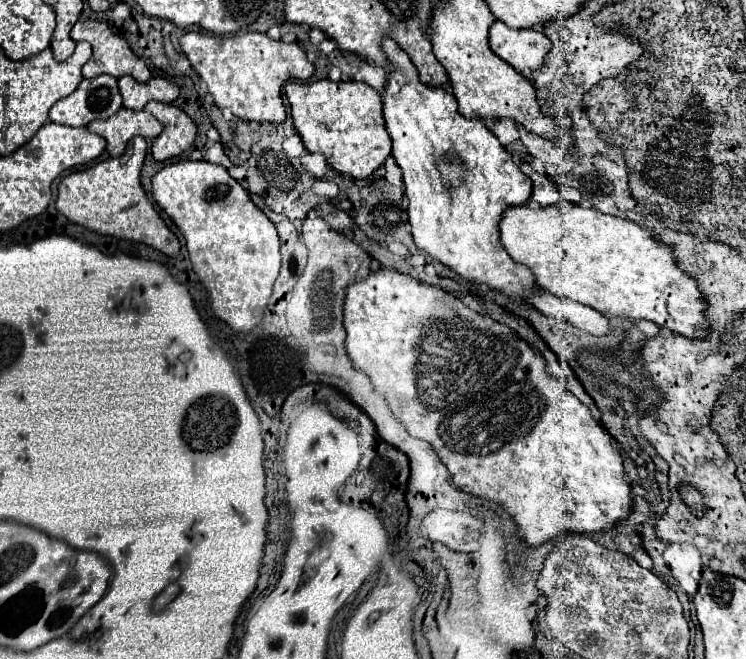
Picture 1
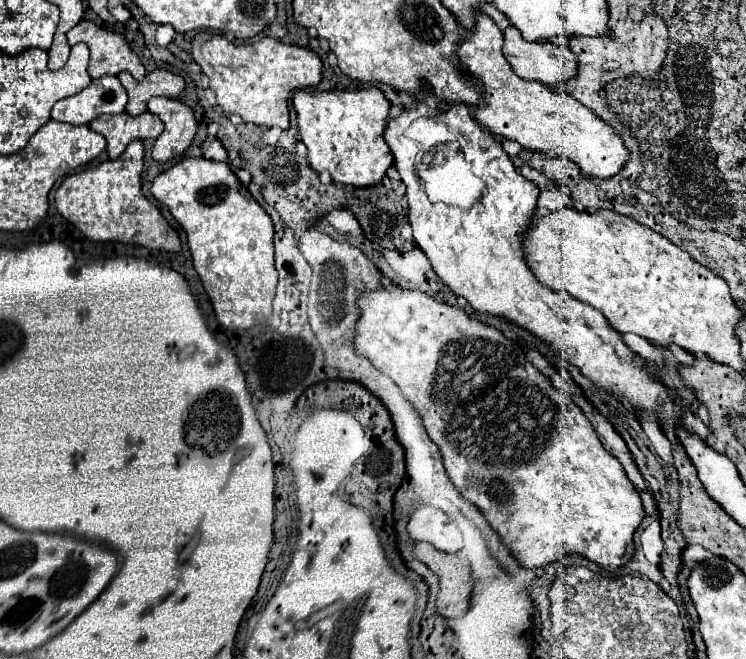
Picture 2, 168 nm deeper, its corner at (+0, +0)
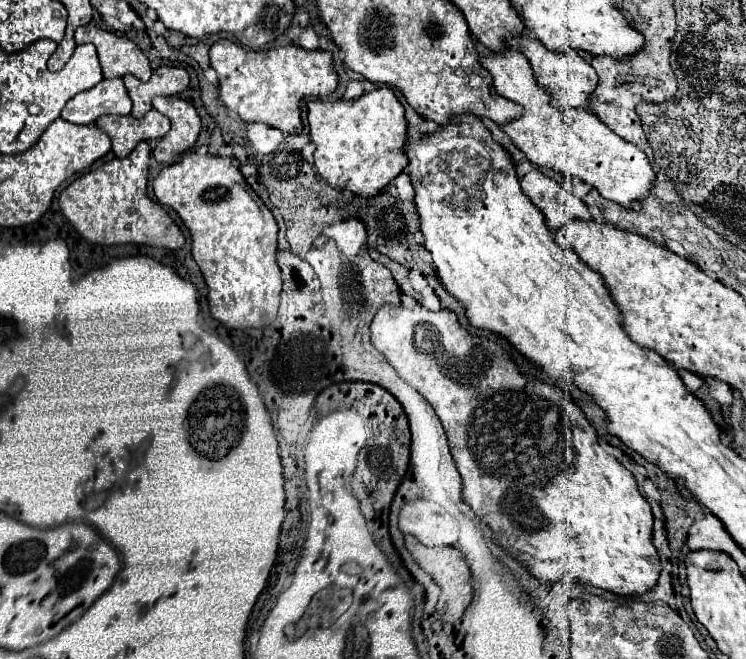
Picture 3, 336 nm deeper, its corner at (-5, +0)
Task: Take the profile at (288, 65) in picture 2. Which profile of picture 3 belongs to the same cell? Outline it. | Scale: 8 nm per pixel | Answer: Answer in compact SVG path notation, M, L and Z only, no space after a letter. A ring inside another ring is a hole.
M220 39L210 49L210 65L220 79L222 103L246 123L266 123L284 133L302 133L302 103L310 97L326 97L336 91L338 75L330 51L306 51L284 45L270 51L252 51L234 41Z

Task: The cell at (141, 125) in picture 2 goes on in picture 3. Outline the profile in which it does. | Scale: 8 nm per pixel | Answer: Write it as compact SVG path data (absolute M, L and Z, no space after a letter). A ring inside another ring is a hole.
M152 109L142 119L132 115L102 115L96 125L112 139L112 151L116 157L126 157L140 141L160 139L170 129L170 119Z

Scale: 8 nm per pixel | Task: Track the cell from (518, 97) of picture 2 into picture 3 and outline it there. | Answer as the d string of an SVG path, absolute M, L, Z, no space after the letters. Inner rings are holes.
M508 49L492 57L480 57L480 61L490 71L496 93L524 107L524 115L502 125L502 129L532 165L580 177L604 199L626 209L630 209L634 201L648 197L656 173L652 171L644 151L612 133L598 117L594 117L594 113L592 119L572 119L572 111L558 111L550 103L550 95L546 95L544 87L536 83L534 71L522 53Z

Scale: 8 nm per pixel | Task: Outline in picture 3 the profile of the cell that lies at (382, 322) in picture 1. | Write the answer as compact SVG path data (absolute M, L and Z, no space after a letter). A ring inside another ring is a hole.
M384 305L376 313L376 317L372 319L370 331L372 331L372 345L376 345L376 349L388 359L388 363L396 369L396 373L408 385L412 385L434 407L436 415L440 417L442 427L448 435L448 443L450 443L450 451L452 451L456 469L462 475L462 499L492 529L492 533L496 535L496 537L492 537L496 545L500 545L504 551L510 551L508 555L512 559L522 561L528 567L528 571L540 581L556 583L556 581L568 577L574 583L594 585L594 587L612 591L620 597L642 595L642 593L656 587L658 575L660 575L660 557L658 557L658 551L652 543L652 511L650 511L650 505L640 495L634 475L600 447L596 429L586 421L584 413L578 409L578 405L574 405L564 395L562 389L546 385L546 383L536 381L532 377L524 377L518 371L516 363L510 359L510 355L498 343L466 333L460 327L456 315L452 311L446 311L446 309L434 313L434 311L428 311L422 305L416 305L414 309L406 309L404 305L400 305L400 307Z

